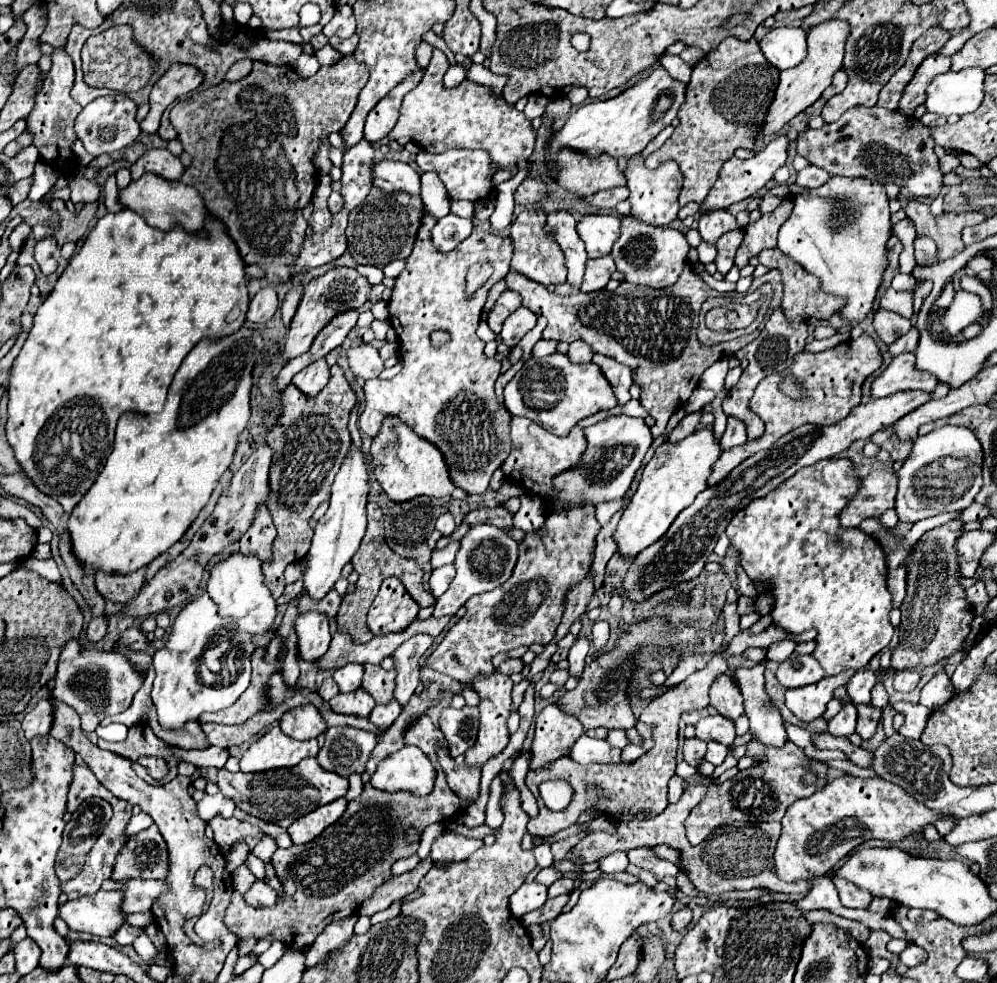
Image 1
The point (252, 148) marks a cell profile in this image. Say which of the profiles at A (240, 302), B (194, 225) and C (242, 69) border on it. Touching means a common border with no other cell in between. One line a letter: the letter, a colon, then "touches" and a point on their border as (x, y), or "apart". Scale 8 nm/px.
A: touches (231, 238)
B: touches (198, 192)
C: touches (242, 76)

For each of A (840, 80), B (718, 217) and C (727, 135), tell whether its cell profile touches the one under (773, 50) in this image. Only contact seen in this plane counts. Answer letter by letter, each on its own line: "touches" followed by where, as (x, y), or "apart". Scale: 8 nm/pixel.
A: apart
B: apart
C: touches (767, 59)

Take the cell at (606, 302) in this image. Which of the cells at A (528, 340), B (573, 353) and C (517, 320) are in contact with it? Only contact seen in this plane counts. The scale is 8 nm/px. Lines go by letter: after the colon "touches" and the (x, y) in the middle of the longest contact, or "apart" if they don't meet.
A: touches (545, 325)
B: touches (586, 343)
C: touches (530, 310)

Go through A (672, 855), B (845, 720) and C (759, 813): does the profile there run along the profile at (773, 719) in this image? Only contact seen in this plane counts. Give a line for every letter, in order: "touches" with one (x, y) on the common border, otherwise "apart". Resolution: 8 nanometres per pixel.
A: apart
B: apart
C: touches (769, 745)

